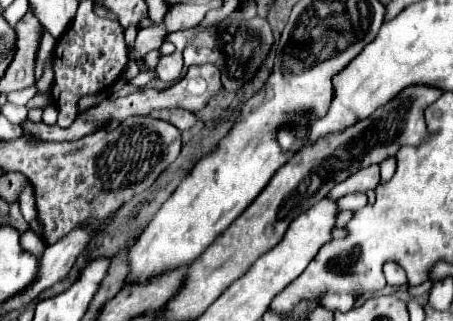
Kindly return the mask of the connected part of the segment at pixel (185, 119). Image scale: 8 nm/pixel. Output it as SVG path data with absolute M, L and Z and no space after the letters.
M155 110L155 112L151 112L151 116L153 118L159 118L159 120L165 120L165 122L169 122L169 124L175 124L175 128L179 128L181 132L183 130L189 130L195 122L197 122L197 118L191 114L191 112L187 112L187 110Z

